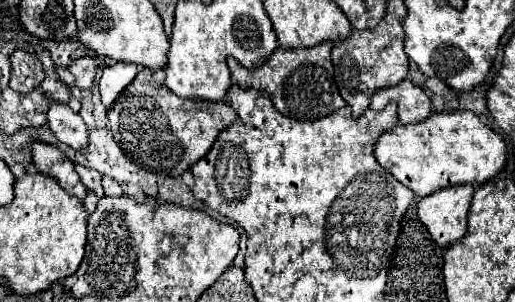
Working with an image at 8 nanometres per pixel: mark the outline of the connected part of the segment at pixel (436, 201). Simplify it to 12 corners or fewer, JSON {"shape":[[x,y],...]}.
{"shape":[[472,185],[424,197],[418,217],[440,249],[466,235]]}

